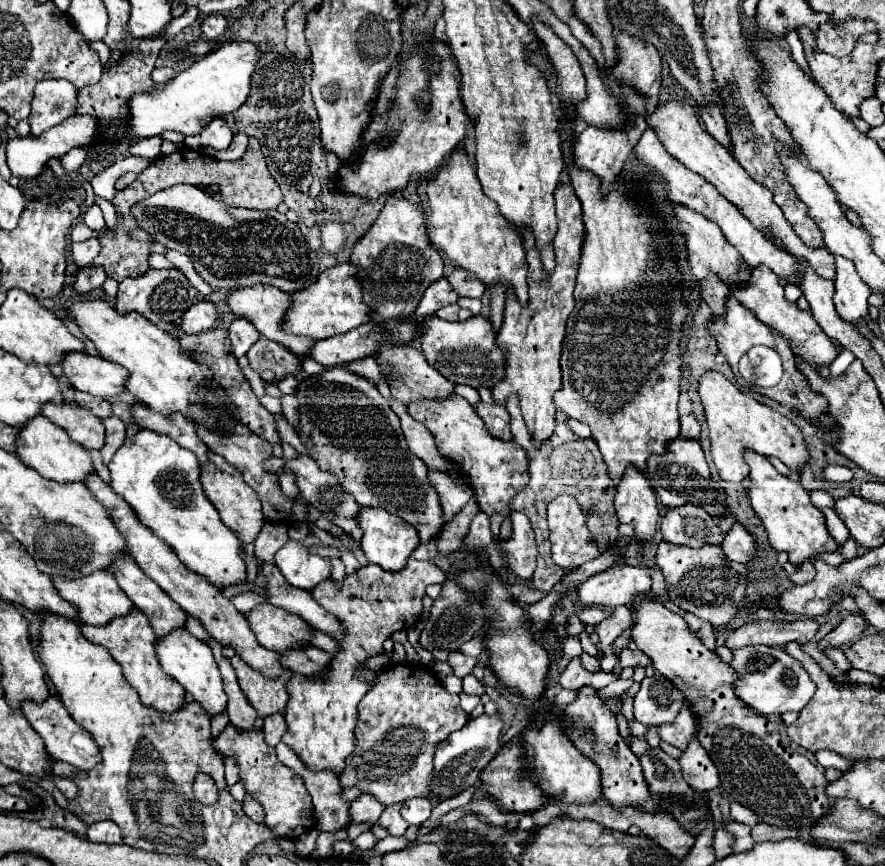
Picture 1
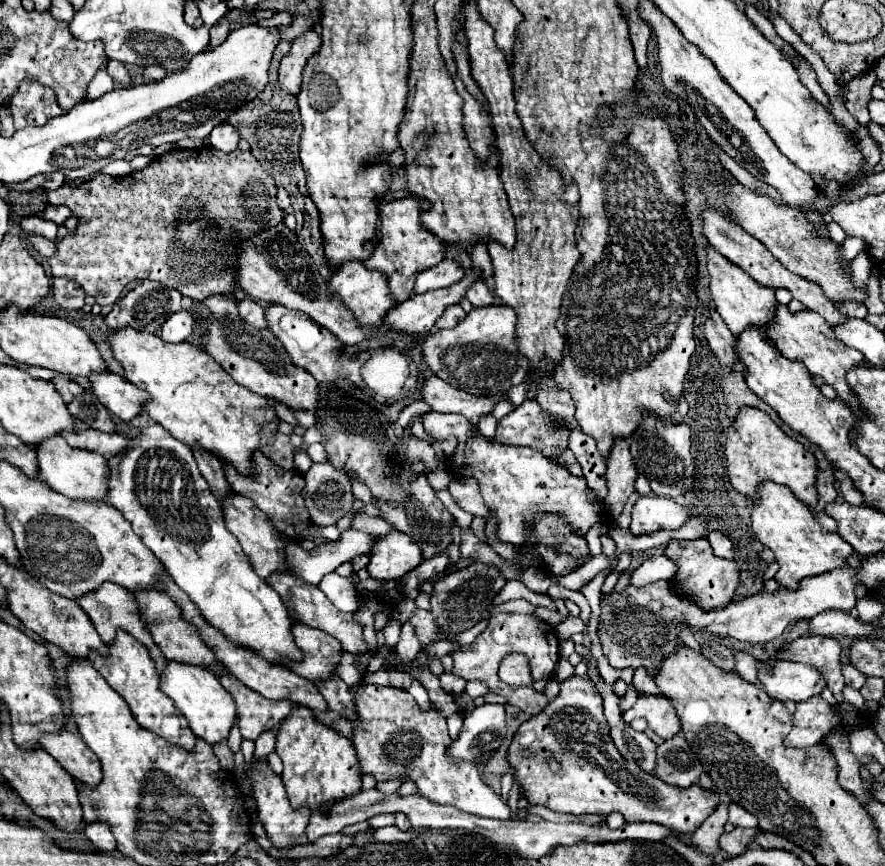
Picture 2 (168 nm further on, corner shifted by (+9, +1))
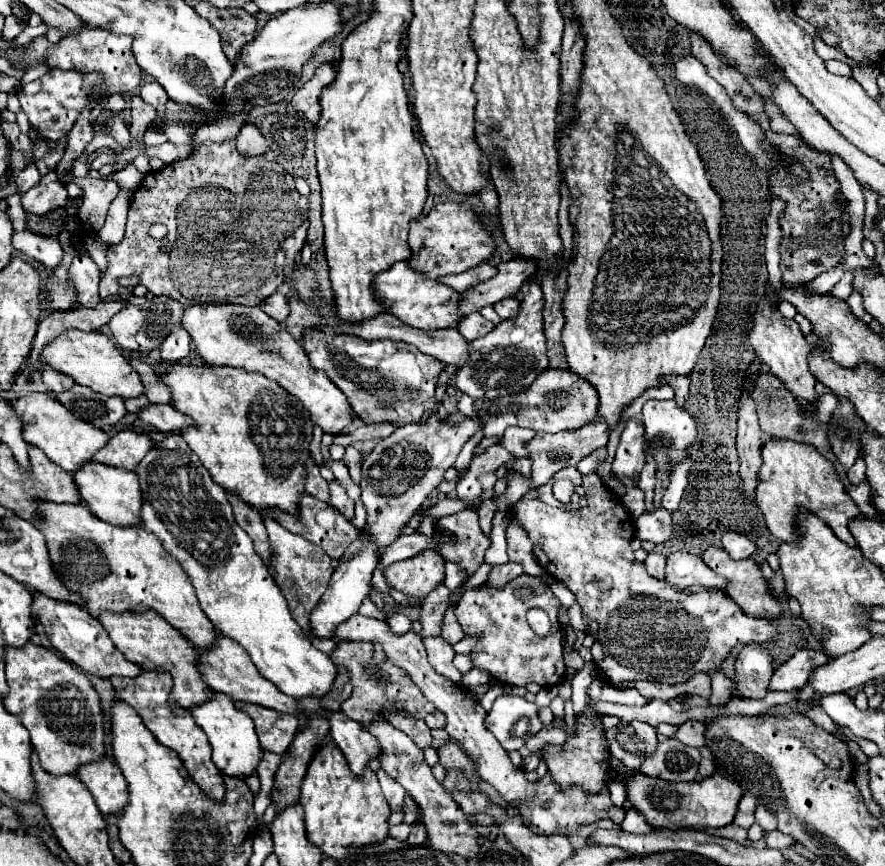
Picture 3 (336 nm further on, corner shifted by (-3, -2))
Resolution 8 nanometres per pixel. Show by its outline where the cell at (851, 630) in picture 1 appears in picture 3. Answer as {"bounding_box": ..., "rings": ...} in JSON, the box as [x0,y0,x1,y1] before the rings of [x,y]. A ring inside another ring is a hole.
{"bounding_box":[769,651,829,691],"rings":[[[797,651],[787,663],[775,669],[769,691],[793,691],[797,687],[803,687],[809,681],[809,673],[825,665],[825,661],[829,661],[829,657],[823,651]]]}

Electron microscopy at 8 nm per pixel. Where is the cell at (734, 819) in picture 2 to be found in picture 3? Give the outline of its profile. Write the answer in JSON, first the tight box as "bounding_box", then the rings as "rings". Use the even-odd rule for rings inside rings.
{"bounding_box":[755,807,777,831],"rings":[[[757,807],[757,811],[755,811],[755,819],[757,819],[757,823],[765,829],[765,831],[773,831],[773,829],[777,829],[777,819],[775,819],[775,815],[773,813],[769,813],[765,807]]]}

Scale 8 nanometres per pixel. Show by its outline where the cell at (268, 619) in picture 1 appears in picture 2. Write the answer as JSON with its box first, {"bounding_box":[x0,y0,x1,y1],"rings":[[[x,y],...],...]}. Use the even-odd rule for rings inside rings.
{"bounding_box":[291,622,343,682],"rings":[[[293,622],[291,634],[299,650],[303,652],[303,660],[291,668],[295,674],[301,674],[303,678],[317,682],[335,672],[335,666],[339,664],[343,652],[341,644],[335,638],[301,622]]]}

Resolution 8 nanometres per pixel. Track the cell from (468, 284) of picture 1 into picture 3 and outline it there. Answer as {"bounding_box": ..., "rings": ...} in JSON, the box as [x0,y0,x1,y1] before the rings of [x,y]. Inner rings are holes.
{"bounding_box":[493,297,519,319],"rings":[[[509,297],[505,301],[499,301],[493,305],[495,307],[495,313],[501,317],[501,319],[509,319],[509,317],[515,317],[519,313],[519,299],[515,297]]]}

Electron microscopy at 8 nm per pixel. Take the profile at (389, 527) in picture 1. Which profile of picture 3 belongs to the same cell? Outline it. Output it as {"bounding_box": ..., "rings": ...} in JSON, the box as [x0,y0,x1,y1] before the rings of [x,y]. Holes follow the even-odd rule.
{"bounding_box":[383,551,445,597],"rings":[[[423,551],[413,559],[397,561],[383,569],[389,587],[409,595],[425,597],[445,579],[445,561],[435,551]]]}

